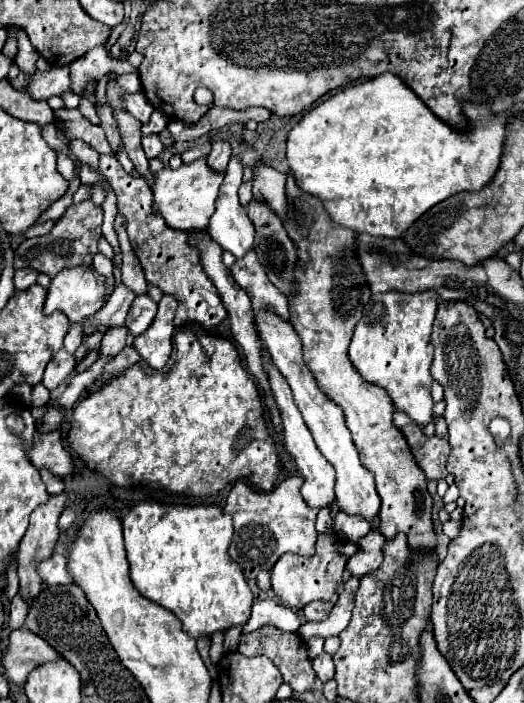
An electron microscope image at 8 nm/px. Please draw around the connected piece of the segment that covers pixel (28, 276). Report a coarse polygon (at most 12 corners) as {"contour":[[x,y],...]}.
{"contour":[[32,268],[16,270],[16,290],[26,290],[38,278]]}

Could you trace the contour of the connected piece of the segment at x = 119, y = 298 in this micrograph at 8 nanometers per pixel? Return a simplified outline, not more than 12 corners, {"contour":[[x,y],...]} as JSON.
{"contour":[[124,284],[116,286],[104,308],[82,320],[82,328],[122,326],[134,300]]}

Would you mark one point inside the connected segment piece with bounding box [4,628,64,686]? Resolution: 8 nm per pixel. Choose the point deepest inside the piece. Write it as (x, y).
(25, 652)

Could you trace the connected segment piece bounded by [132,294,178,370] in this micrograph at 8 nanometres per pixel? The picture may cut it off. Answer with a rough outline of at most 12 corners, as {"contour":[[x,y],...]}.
{"contour":[[162,296],[152,326],[132,346],[154,368],[172,352],[178,300]]}

